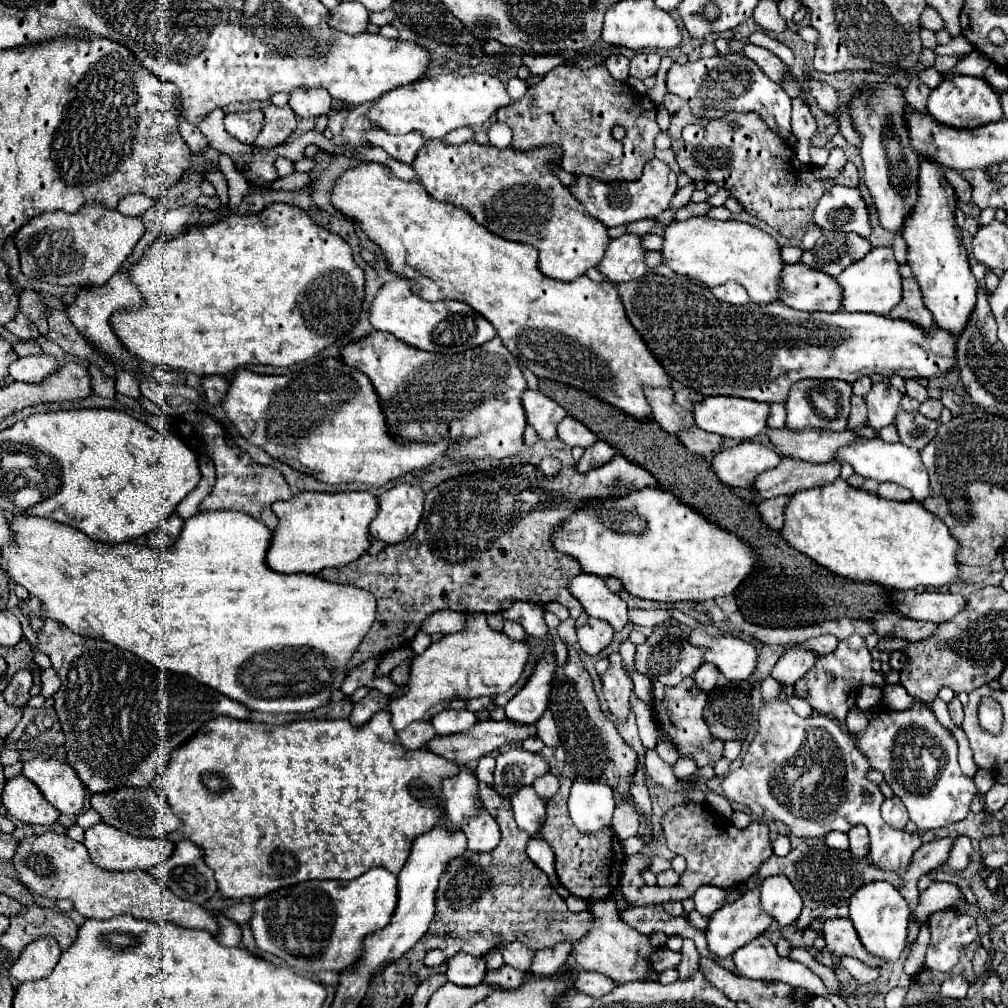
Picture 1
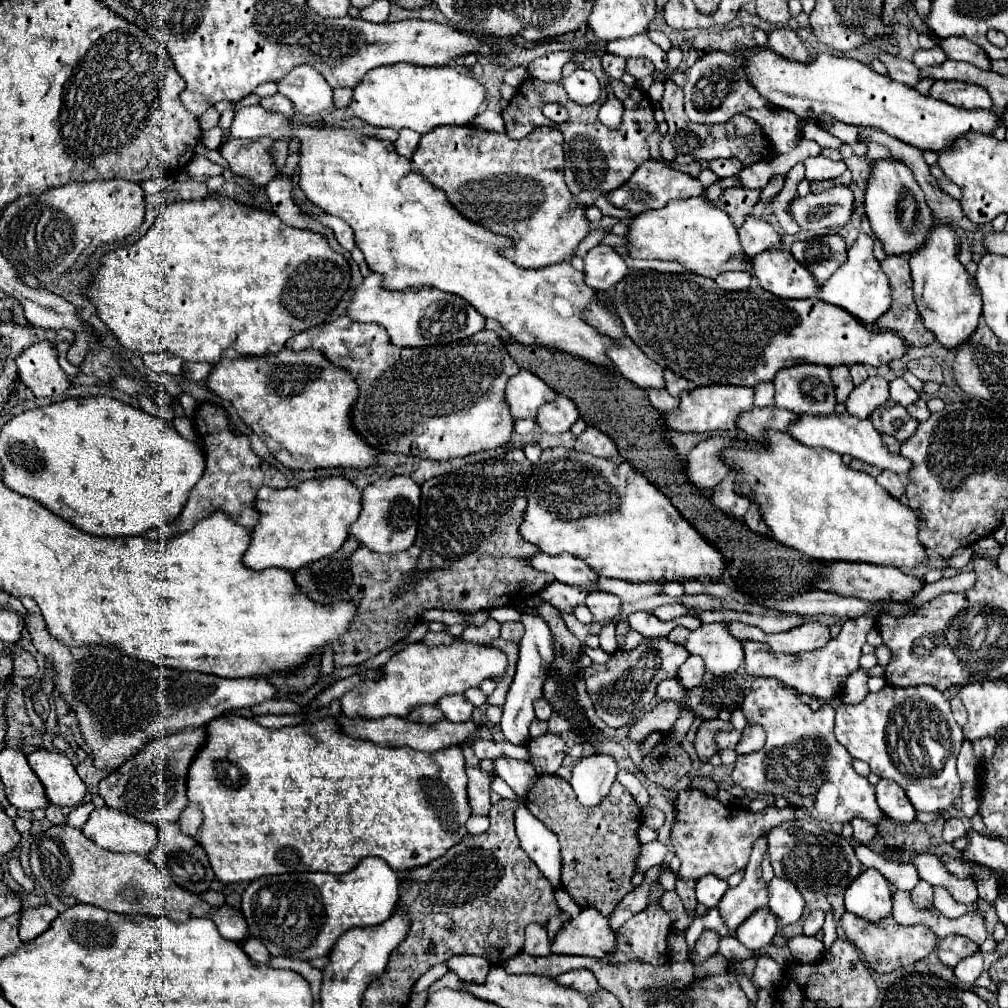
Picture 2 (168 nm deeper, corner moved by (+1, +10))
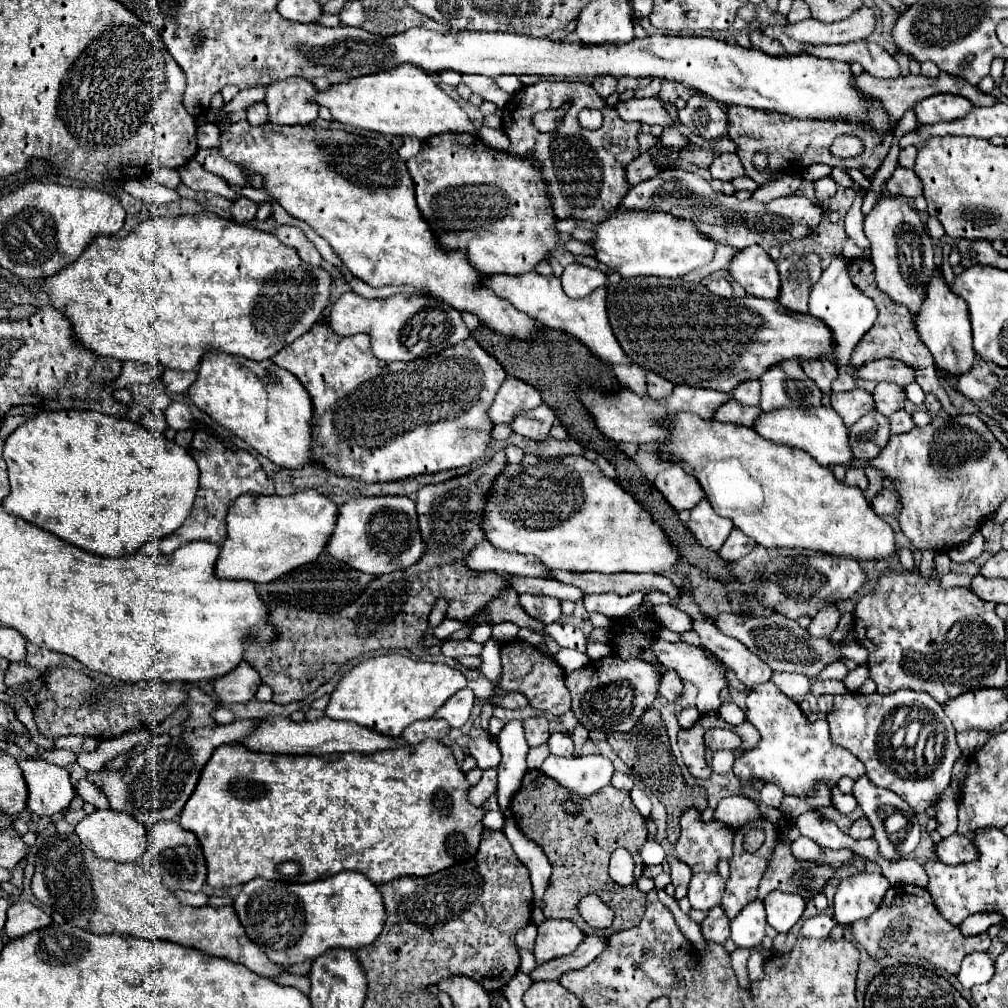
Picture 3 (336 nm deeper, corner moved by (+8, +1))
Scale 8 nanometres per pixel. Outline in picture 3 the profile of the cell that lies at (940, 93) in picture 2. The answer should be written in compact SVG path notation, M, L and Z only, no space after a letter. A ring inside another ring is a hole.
M932 95L916 103L916 115L922 125L934 125L940 121L956 121L970 113L970 101L958 95Z

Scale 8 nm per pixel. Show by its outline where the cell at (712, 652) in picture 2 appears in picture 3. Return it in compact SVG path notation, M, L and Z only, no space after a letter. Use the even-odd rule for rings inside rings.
M656 639L650 645L650 651L656 655L656 659L666 667L666 669L674 669L682 679L692 681L698 687L698 697L696 697L696 709L700 715L710 715L710 713L718 713L720 707L720 691L724 687L728 687L728 667L722 665L722 661L718 661L714 655L706 655L704 647L696 647L696 645L688 645L688 643L666 643Z

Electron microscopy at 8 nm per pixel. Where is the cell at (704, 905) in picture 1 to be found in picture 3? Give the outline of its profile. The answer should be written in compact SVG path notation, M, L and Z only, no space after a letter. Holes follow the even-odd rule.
M698 873L692 875L688 887L690 905L698 911L710 911L714 905L720 903L724 893L724 879L718 873Z

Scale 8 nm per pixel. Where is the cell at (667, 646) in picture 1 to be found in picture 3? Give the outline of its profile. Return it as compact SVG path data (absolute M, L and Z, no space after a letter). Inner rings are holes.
M610 655L598 661L590 661L586 667L566 675L566 687L572 693L572 711L576 713L582 727L588 731L602 733L626 733L636 723L638 717L652 705L658 697L658 681L662 673L642 659L620 659Z

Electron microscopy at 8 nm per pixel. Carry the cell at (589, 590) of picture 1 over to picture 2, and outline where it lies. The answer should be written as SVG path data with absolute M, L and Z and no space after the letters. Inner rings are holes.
M535 552L529 558L529 566L535 570L543 570L555 576L557 582L563 584L571 584L571 586L581 586L585 590L597 590L597 574L593 570L589 570L587 564L581 564L581 560L577 560L575 556L569 554L545 554L545 552Z

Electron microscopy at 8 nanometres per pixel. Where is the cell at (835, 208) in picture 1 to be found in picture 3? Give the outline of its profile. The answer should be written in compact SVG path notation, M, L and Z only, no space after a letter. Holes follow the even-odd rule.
M678 169L664 171L658 177L632 185L620 207L628 211L664 211L672 213L674 217L690 219L702 233L710 235L714 241L734 245L740 251L762 241L786 243L804 239L824 221L826 215L824 205L814 203L804 195L788 195L770 203L758 203L752 199L738 201L736 197L716 193L702 177Z

